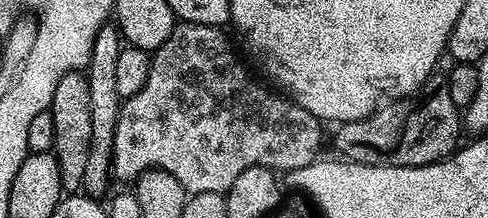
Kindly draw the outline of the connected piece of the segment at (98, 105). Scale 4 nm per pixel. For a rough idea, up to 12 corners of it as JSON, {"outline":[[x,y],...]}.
{"outline":[[117,24],[92,43],[85,70],[92,102],[92,147],[84,189],[112,185],[116,123],[116,59],[124,48]]}

